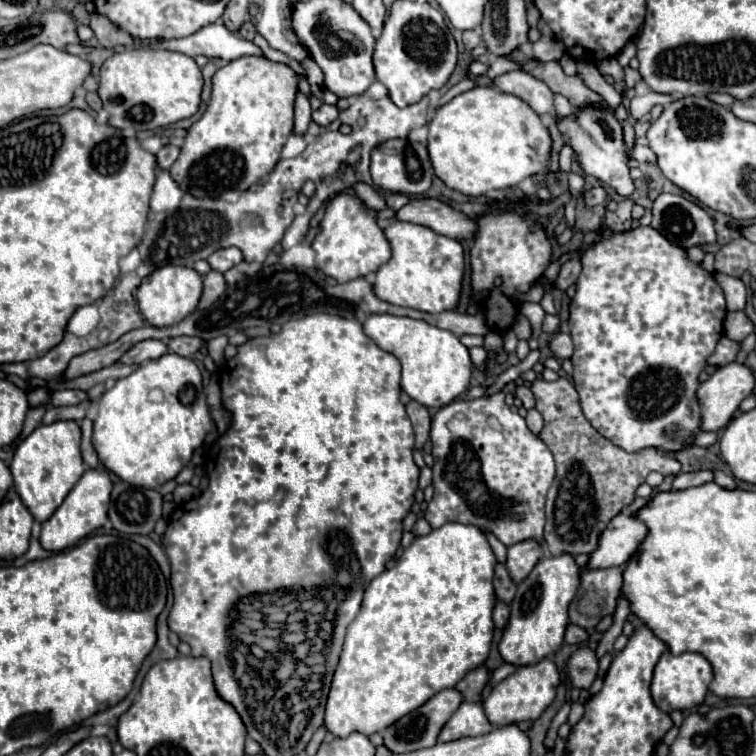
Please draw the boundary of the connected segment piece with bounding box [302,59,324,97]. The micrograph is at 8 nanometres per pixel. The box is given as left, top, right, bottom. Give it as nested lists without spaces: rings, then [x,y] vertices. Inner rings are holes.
[[[304,59],[302,61],[302,67],[304,67],[304,71],[306,71],[306,79],[310,81],[310,87],[312,87],[312,93],[316,95],[316,97],[322,97],[322,71],[320,71],[320,67],[312,61],[312,59]]]

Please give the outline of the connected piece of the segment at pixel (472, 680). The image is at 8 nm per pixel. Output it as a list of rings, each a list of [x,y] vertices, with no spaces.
[[[478,667],[474,671],[470,671],[464,679],[460,679],[456,683],[456,689],[462,693],[464,701],[472,701],[472,703],[480,703],[482,701],[482,689],[488,683],[488,669],[486,667]]]

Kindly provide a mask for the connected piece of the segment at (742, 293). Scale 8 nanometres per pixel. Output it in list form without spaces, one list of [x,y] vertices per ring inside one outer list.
[[[714,273],[716,283],[722,287],[728,303],[728,311],[742,311],[746,305],[747,289],[736,277],[728,277],[724,273]]]

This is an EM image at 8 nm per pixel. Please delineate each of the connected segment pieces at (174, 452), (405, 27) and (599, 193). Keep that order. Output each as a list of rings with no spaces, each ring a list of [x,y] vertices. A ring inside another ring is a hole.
[[[166,353],[160,359],[140,365],[128,377],[118,379],[116,385],[98,399],[92,439],[108,471],[130,485],[156,489],[188,465],[194,449],[204,443],[212,425],[200,369],[192,359]],[[154,389],[162,391],[162,401],[152,399]]]
[[[396,1],[384,23],[384,33],[376,41],[376,79],[390,89],[390,99],[398,107],[418,103],[432,89],[440,89],[458,63],[458,47],[444,15],[430,3]]]
[[[594,187],[594,189],[590,189],[590,191],[584,191],[584,203],[586,203],[588,207],[606,203],[606,191],[604,191],[602,187]]]

